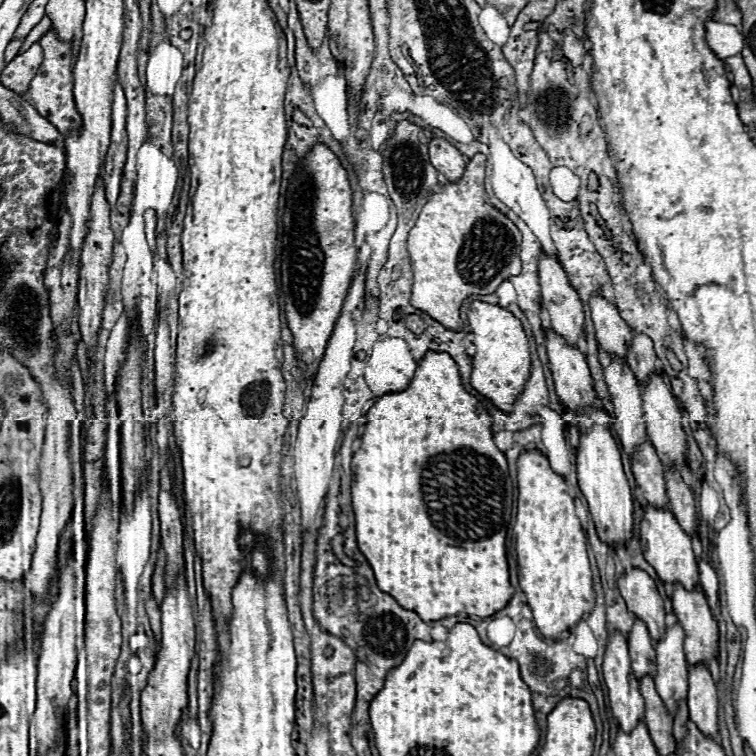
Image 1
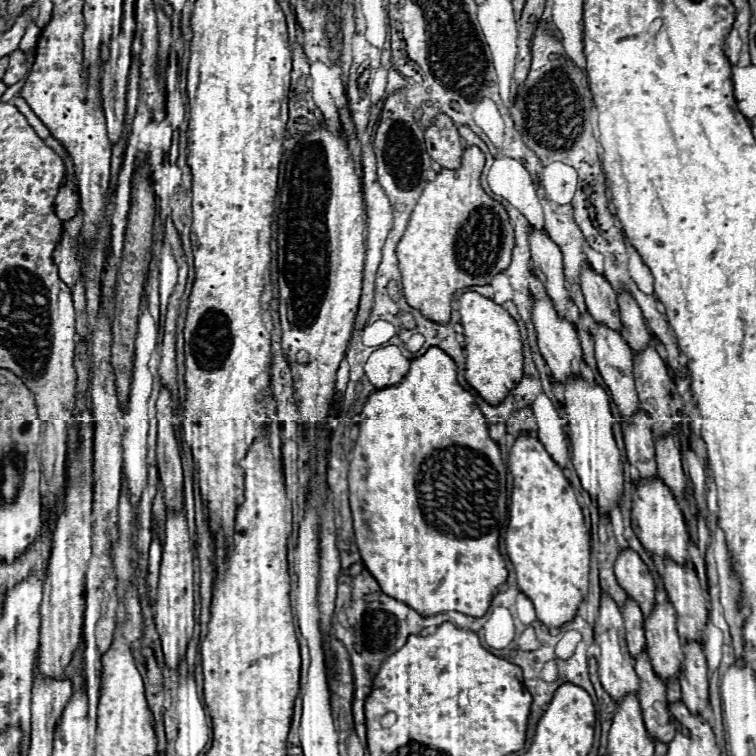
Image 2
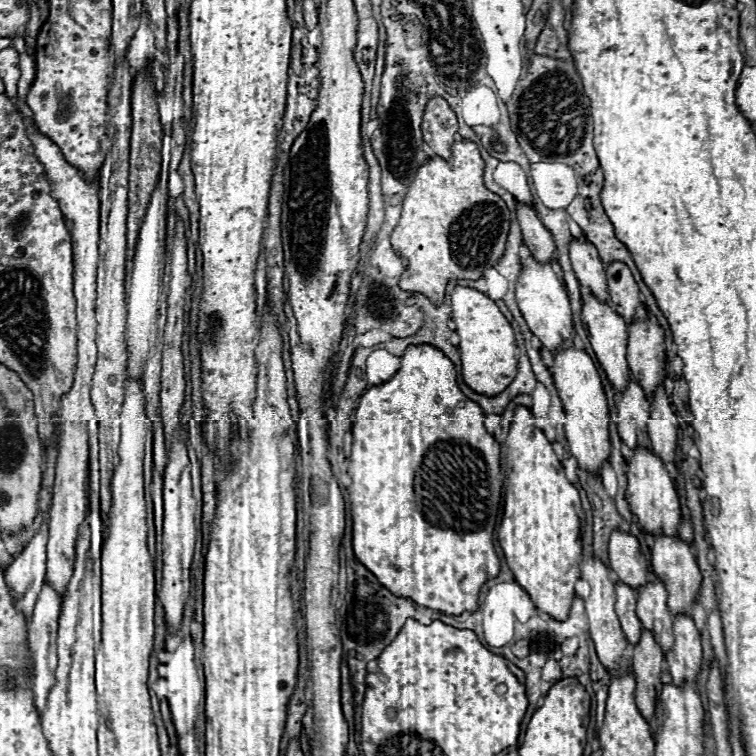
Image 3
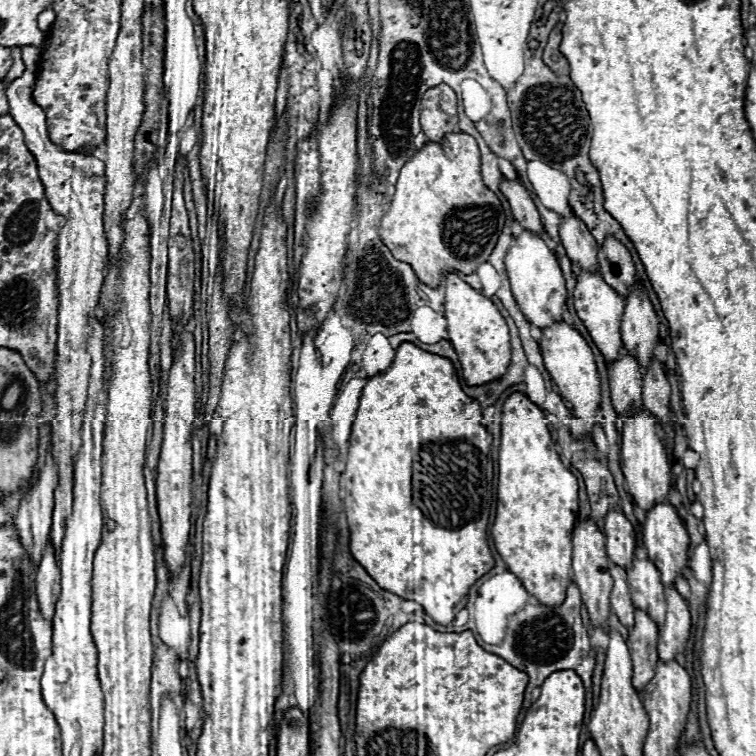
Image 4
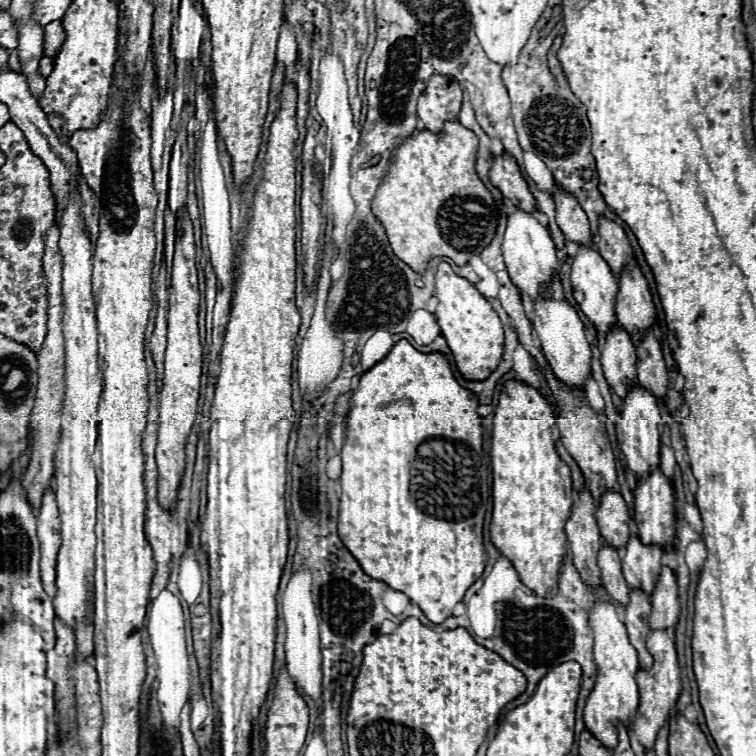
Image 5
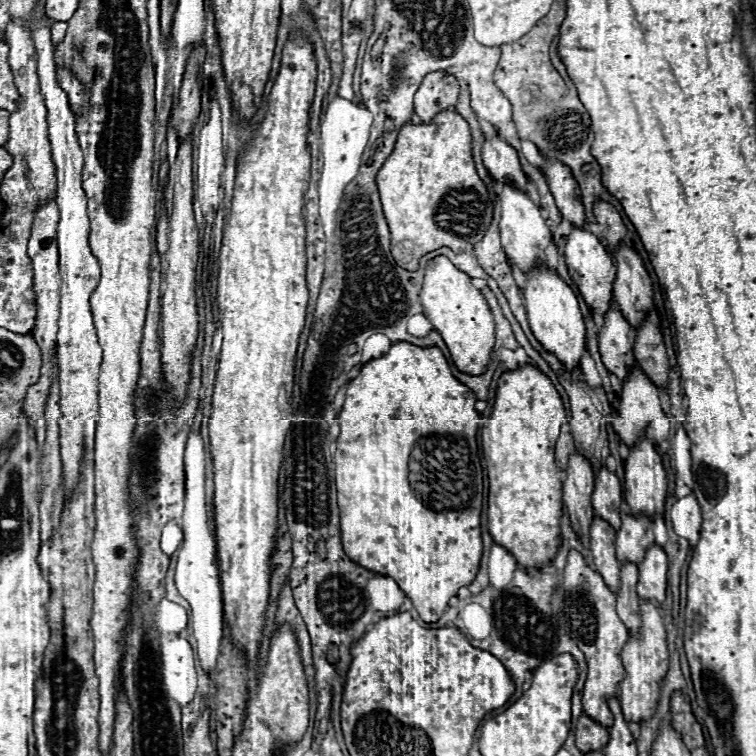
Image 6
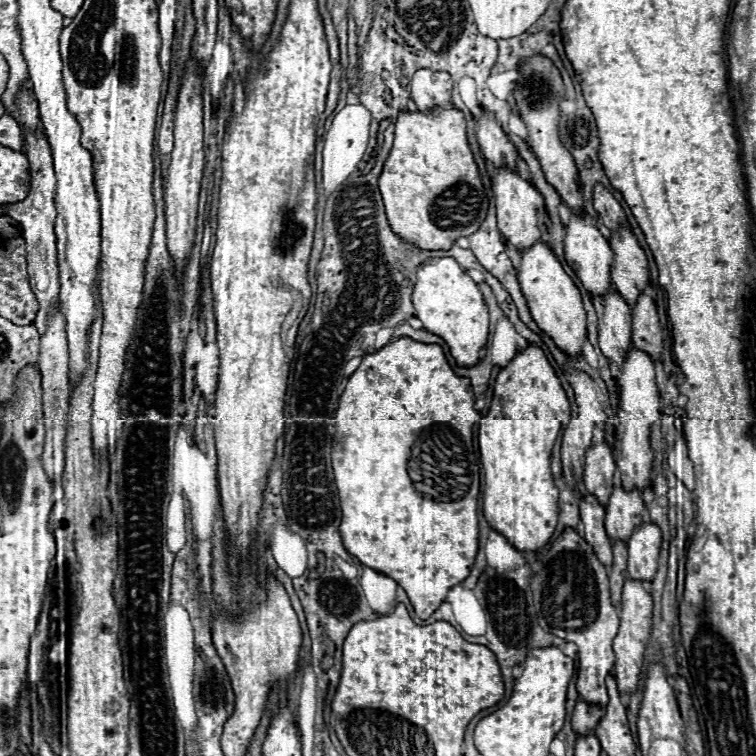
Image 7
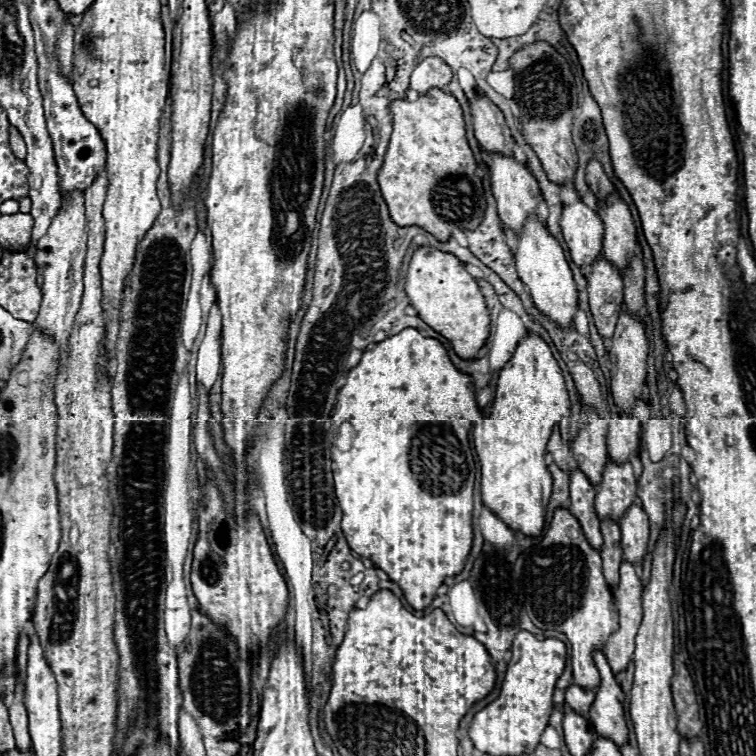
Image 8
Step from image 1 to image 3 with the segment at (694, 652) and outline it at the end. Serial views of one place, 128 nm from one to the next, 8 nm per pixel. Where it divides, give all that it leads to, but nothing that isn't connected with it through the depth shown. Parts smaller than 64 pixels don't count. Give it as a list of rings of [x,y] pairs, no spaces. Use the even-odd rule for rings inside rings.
[[[658,534],[654,536],[654,544],[652,544],[652,568],[656,572],[656,576],[664,582],[666,590],[668,590],[668,606],[672,614],[688,614],[690,604],[698,598],[698,590],[700,590],[700,572],[696,566],[696,558],[690,550],[690,546],[676,534],[676,536],[666,536],[666,534]]]

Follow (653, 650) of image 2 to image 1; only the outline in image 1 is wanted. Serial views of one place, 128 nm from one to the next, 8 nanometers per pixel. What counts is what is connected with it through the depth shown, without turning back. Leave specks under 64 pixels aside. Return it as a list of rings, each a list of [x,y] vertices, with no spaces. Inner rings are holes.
[[[680,624],[666,626],[662,638],[654,642],[654,650],[656,690],[674,716],[678,700],[684,700],[688,694],[688,662],[684,656],[684,630]]]

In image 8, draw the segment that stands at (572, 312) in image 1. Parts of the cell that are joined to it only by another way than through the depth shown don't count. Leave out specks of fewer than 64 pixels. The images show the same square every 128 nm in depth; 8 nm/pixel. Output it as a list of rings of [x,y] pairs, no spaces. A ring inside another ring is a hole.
[[[478,96],[476,100],[470,102],[472,108],[472,124],[474,124],[474,134],[480,142],[482,148],[488,152],[502,152],[510,154],[512,152],[512,136],[510,130],[504,122],[504,116],[496,104],[492,104],[490,98]]]

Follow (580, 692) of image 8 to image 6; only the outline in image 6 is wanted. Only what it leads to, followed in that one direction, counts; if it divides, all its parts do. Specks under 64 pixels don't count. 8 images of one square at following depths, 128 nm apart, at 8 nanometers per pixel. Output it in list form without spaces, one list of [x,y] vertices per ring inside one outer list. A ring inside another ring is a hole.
[[[580,714],[576,724],[576,746],[582,752],[590,752],[590,750],[602,750],[606,742],[608,742],[608,728],[600,726],[590,716]]]

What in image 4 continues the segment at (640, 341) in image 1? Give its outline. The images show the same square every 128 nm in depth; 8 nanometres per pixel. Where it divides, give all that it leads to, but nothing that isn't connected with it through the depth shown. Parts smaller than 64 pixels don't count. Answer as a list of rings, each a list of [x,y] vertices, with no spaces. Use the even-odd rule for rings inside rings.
[[[608,236],[598,250],[598,266],[602,278],[626,298],[634,286],[634,262],[628,248],[618,238]]]

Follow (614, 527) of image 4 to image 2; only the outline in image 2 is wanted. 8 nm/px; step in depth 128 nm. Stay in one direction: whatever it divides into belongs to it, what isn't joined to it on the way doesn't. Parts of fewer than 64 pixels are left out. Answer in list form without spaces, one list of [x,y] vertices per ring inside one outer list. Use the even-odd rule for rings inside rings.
[[[624,548],[614,562],[614,572],[618,584],[638,602],[644,616],[648,616],[654,606],[654,578],[650,576],[648,566],[632,548]]]

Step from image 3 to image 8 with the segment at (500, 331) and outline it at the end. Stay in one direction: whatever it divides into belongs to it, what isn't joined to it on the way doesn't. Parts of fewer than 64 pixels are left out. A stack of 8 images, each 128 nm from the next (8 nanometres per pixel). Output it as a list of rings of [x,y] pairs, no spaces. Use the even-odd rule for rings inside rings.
[[[420,246],[406,272],[406,294],[410,304],[418,310],[418,316],[452,342],[454,352],[460,358],[474,358],[488,338],[490,316],[474,276],[470,276],[464,264],[448,252],[440,252],[432,246]]]

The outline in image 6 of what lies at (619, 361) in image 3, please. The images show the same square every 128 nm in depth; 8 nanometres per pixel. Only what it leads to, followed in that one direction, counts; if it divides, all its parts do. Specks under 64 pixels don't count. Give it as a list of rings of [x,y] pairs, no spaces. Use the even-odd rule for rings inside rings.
[[[572,226],[572,232],[568,234],[564,256],[566,256],[568,272],[570,272],[572,280],[574,280],[574,284],[578,286],[580,294],[584,296],[586,304],[592,310],[600,310],[604,314],[608,310],[608,306],[610,306],[610,300],[612,300],[612,282],[616,278],[616,268],[614,268],[610,252],[602,246],[602,242],[590,230],[574,228]]]

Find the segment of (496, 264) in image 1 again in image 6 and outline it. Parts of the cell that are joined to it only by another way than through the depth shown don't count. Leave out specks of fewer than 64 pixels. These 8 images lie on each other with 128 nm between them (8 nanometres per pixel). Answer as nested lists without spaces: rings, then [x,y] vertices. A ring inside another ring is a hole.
[[[438,112],[434,120],[428,124],[414,124],[406,122],[394,146],[394,152],[388,156],[384,166],[380,168],[378,176],[378,190],[384,216],[390,226],[390,248],[394,260],[406,268],[416,270],[418,260],[434,252],[438,248],[452,248],[454,252],[466,250],[466,244],[476,244],[482,240],[490,220],[492,220],[492,204],[488,200],[488,190],[480,176],[476,174],[474,160],[472,160],[472,136],[468,122],[458,112]]]

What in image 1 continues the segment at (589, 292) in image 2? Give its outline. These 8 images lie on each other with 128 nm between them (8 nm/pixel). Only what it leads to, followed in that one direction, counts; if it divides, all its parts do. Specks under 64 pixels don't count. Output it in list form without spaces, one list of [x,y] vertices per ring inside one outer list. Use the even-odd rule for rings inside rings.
[[[592,294],[588,304],[592,312],[592,322],[596,326],[596,338],[602,344],[602,348],[610,354],[626,358],[626,352],[632,344],[632,330],[620,318],[618,308],[600,294]]]

